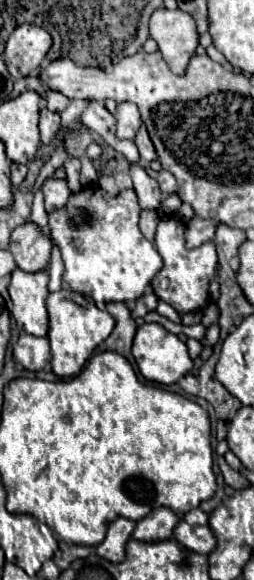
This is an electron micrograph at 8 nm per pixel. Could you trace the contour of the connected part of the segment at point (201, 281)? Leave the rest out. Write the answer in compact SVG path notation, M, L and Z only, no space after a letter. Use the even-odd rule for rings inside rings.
M162 219L156 229L156 249L164 259L162 271L152 279L152 289L158 299L172 305L180 315L204 309L208 305L208 285L218 273L214 243L208 241L192 251L184 247L184 227L176 219Z

